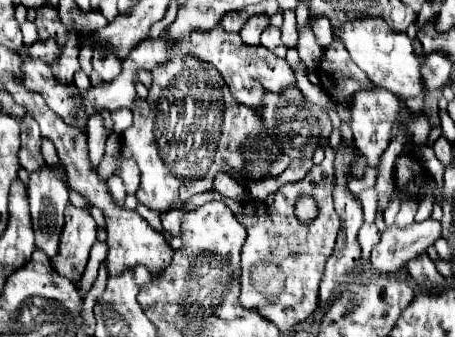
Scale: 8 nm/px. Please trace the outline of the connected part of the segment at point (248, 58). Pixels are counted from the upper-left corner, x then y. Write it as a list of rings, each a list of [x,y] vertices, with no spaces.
[[[240,43],[240,47],[232,47],[232,87],[230,93],[232,97],[236,97],[238,103],[246,103],[250,107],[260,107],[264,103],[264,95],[266,93],[276,93],[282,95],[286,87],[294,87],[296,85],[296,77],[294,71],[290,69],[290,65],[272,55],[272,51],[268,51],[262,45],[246,45]]]

